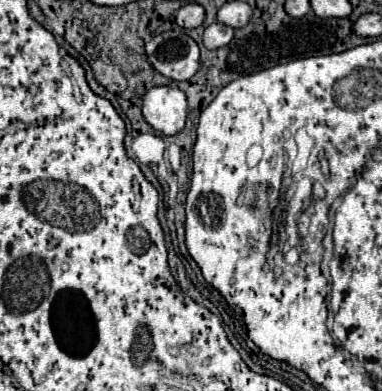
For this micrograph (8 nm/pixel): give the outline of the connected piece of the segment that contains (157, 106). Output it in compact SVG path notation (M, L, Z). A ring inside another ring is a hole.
M151 87L143 97L143 117L161 135L175 135L185 127L187 97L179 87Z

